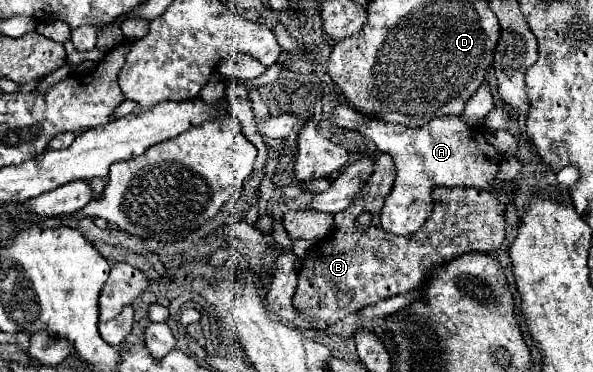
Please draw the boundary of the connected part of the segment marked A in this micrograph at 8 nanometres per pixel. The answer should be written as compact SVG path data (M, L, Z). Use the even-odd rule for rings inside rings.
M347 104L333 108L329 122L337 128L359 130L367 140L375 142L381 152L393 156L397 166L397 178L393 192L385 198L381 210L381 226L391 234L413 234L433 210L431 188L433 186L473 186L481 190L495 188L495 176L499 172L502 155L487 144L481 130L469 126L461 116L441 116L425 126L411 128L403 124L387 124L381 120L365 120L357 110Z

